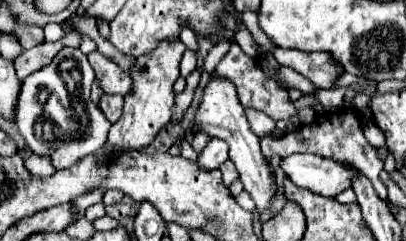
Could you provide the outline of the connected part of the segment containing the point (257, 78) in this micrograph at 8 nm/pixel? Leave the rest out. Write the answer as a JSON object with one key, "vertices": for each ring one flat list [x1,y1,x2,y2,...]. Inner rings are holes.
{"vertices":[[236,42,230,46,228,54,216,66,216,74,224,76,224,78,230,78,236,84,238,98,240,98,242,106,250,106,250,108,262,110,262,112,266,112,273,120,289,118,297,113,294,104,288,98,288,92,282,90,282,88,278,88,278,84,264,74,262,66,260,66,260,58,252,58,252,56,244,54,244,50]]}

